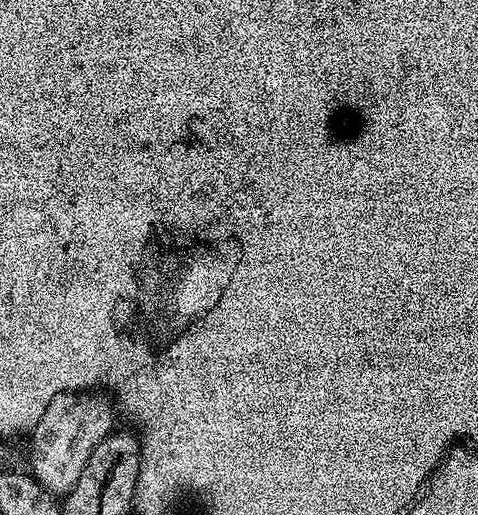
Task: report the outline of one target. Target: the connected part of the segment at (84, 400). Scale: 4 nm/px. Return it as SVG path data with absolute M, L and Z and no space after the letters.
M66 391L58 395L43 411L39 423L31 430L33 437L33 454L29 457L32 476L36 478L38 484L46 492L54 495L69 494L79 481L84 468L87 467L88 460L91 459L92 452L114 432L113 426L113 405L105 397L96 397L93 391Z

